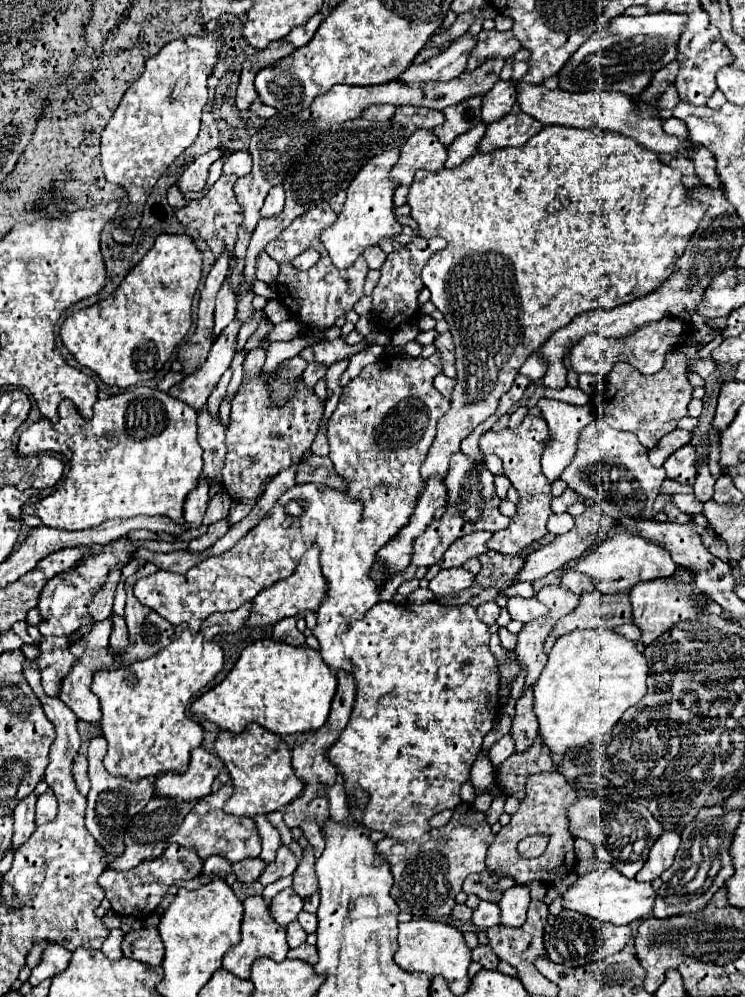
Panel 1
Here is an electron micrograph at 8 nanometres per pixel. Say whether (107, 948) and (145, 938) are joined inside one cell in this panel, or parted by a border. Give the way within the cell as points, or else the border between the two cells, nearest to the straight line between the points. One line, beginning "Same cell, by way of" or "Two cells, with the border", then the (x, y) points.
Two cells, with the border (124, 957), (122, 951), (122, 943), (124, 942), (125, 934)

